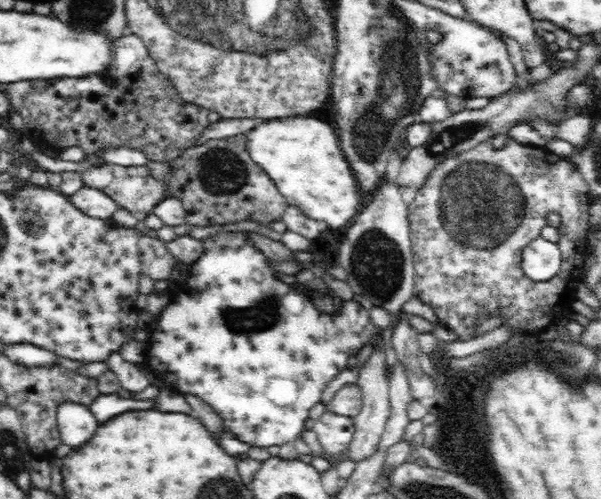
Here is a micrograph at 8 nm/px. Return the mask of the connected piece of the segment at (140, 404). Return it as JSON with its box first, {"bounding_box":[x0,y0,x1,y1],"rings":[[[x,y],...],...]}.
{"bounding_box":[89,392,156,423],"rings":[[[116,392],[108,395],[100,394],[89,405],[92,413],[100,423],[106,423],[118,413],[130,410],[149,410],[156,407],[155,398],[136,400],[134,397],[122,398]]]}

